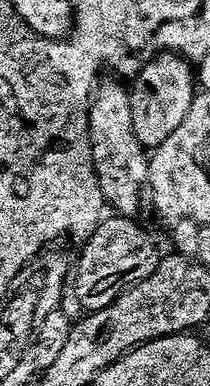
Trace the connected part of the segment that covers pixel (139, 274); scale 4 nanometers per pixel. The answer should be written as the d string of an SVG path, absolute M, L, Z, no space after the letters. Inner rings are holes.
M131 216L104 217L98 228L82 243L79 267L73 270L73 286L75 282L75 298L84 306L84 311L100 310L113 304L121 291L157 268L161 250L155 247L154 240L135 221Z

